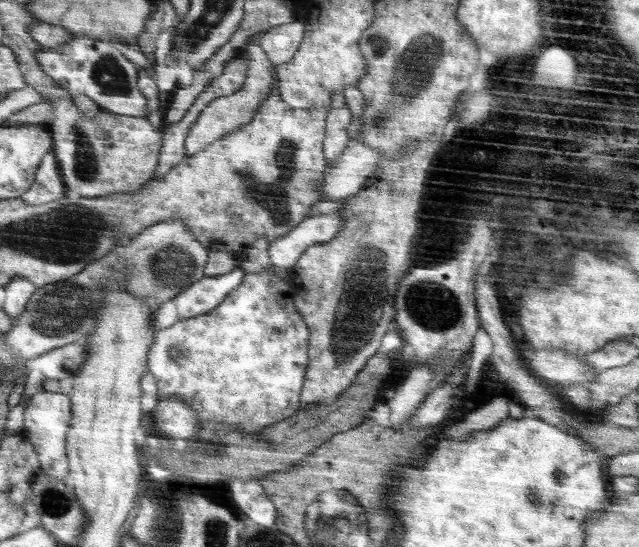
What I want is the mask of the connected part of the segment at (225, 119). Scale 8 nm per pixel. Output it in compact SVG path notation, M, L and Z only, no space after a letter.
M254 34L248 38L246 43L251 43L246 48L251 56L252 63L248 67L248 77L244 85L235 94L215 99L202 111L198 121L191 127L188 139L186 139L187 156L203 151L207 146L212 145L214 141L218 141L228 133L235 133L240 127L251 123L253 118L256 117L257 110L260 109L263 100L270 94L272 83L274 83L274 75L270 70L272 69L272 63L265 55L262 40L255 38Z

